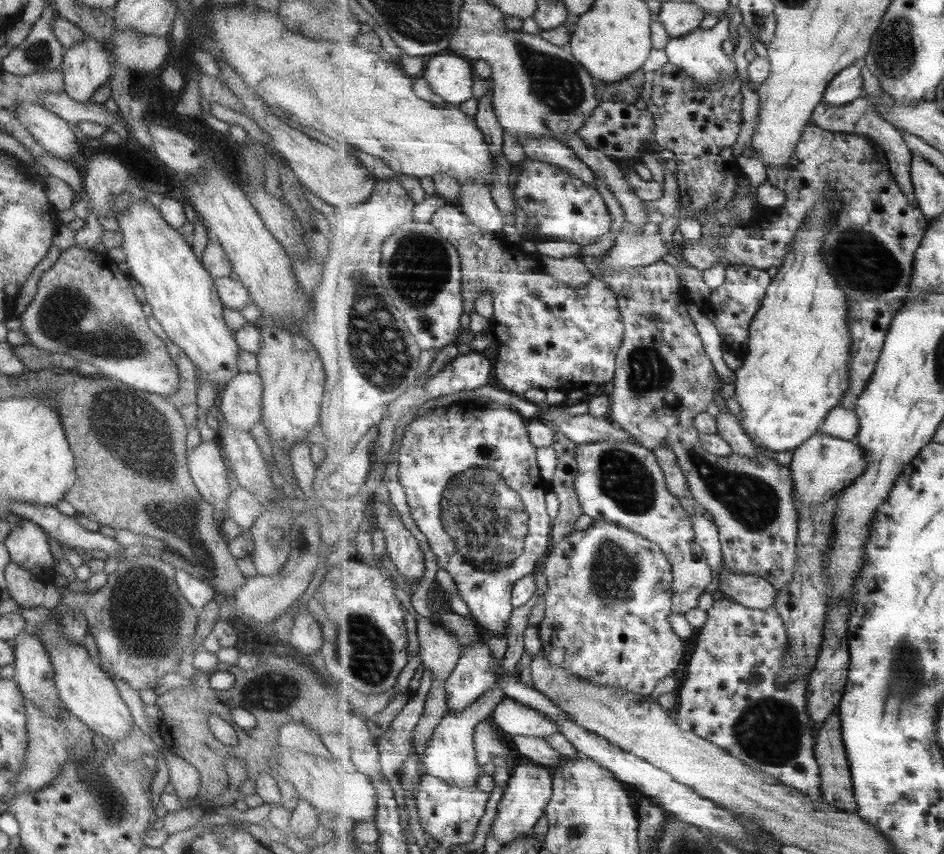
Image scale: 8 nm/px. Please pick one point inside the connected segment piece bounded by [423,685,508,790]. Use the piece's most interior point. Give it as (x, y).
(451, 756)

